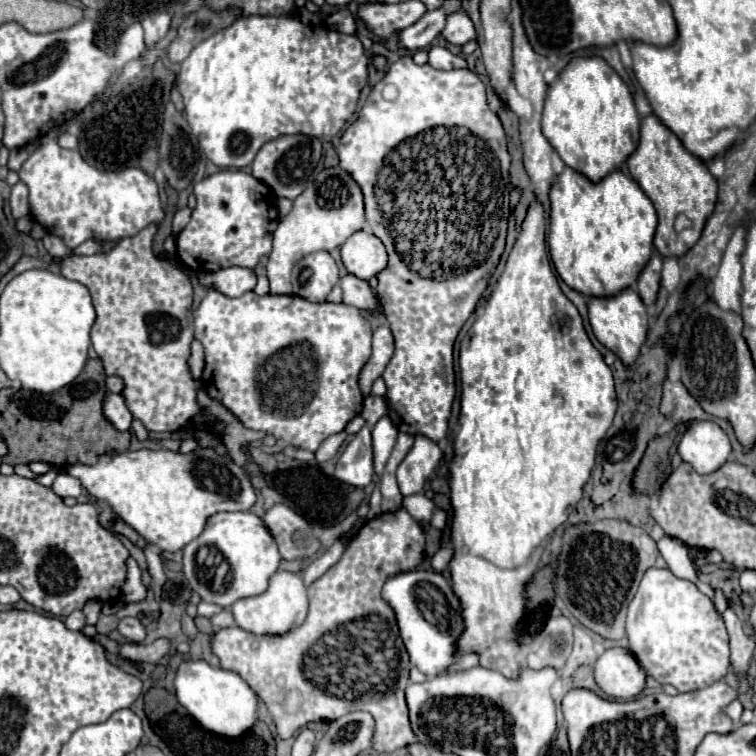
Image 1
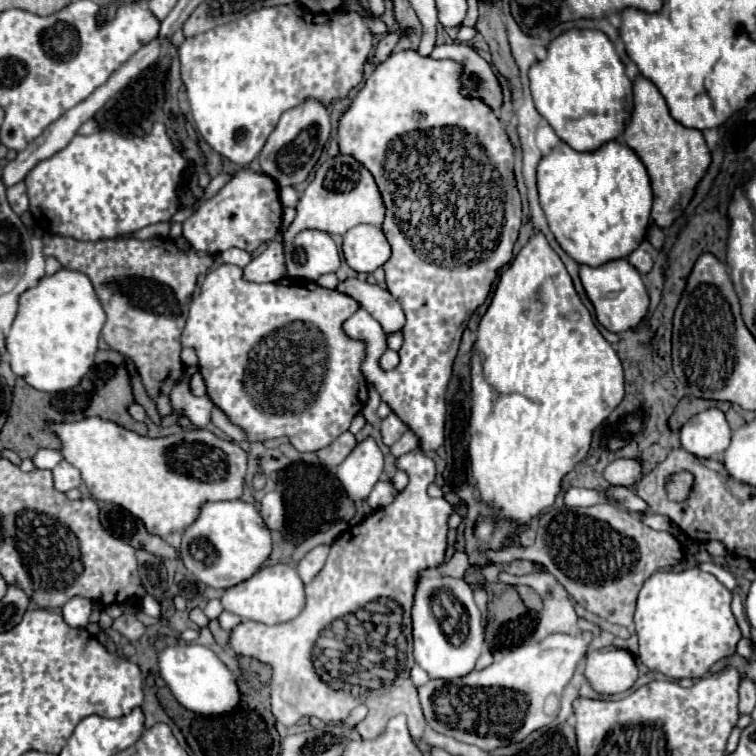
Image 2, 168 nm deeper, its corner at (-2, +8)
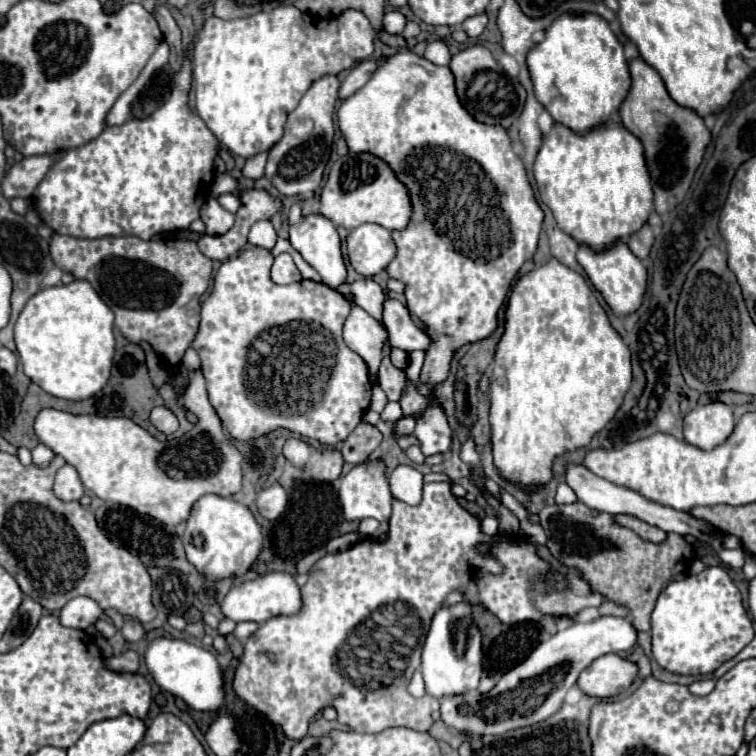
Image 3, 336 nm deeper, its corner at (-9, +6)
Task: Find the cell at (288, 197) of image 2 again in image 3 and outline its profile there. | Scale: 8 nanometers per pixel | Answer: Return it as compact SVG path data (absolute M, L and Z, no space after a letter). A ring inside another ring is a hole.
M293 203L289 209L289 241L303 255L303 259L321 275L325 285L337 289L347 281L347 269L341 255L339 233L331 219L323 217L321 213L311 213L305 217L301 215L301 203Z

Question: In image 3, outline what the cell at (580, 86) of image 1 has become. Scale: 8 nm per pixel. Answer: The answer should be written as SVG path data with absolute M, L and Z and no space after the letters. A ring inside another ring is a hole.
M561 13L545 31L545 39L533 45L533 49L527 53L527 67L537 101L549 111L553 121L561 121L571 129L589 129L589 125L597 125L597 121L611 117L627 97L631 85L623 45L617 41L609 23L595 13Z

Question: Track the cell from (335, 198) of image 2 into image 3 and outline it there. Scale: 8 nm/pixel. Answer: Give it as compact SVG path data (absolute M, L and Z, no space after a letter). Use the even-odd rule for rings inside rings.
M349 153L333 163L321 193L319 213L345 229L355 229L363 223L377 223L389 231L395 231L409 225L413 205L409 189L397 179L395 171L383 159L371 153Z

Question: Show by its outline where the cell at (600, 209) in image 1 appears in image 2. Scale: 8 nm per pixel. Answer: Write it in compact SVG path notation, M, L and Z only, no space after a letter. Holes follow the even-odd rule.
M610 141L602 145L596 153L578 153L566 143L560 143L538 163L538 193L540 205L546 213L550 231L554 233L558 245L580 265L600 267L614 259L626 259L644 241L650 227L652 211L652 187L646 175L644 163L620 141Z

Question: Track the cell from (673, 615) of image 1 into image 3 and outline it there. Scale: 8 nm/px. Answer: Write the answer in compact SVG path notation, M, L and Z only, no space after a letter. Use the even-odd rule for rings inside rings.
M707 567L697 575L671 581L659 595L651 615L655 661L679 675L709 675L733 659L755 637L737 585L721 567Z

